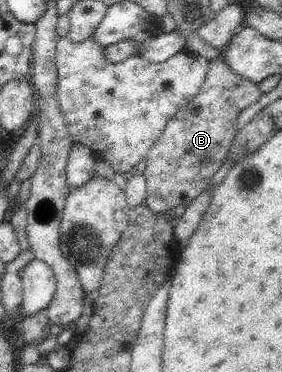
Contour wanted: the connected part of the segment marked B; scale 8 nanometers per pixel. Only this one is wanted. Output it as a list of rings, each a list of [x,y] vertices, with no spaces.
[[[218,55],[208,62],[206,80],[199,90],[199,93],[184,108],[169,119],[165,126],[165,131],[157,139],[157,143],[151,147],[149,157],[146,159],[144,176],[146,177],[146,198],[144,204],[153,213],[164,213],[168,209],[173,209],[183,205],[189,207],[210,184],[211,178],[219,167],[226,161],[233,139],[238,129],[236,126],[237,118],[243,109],[251,107],[253,103],[259,101],[262,96],[259,84],[243,79],[237,75],[224,59]]]

